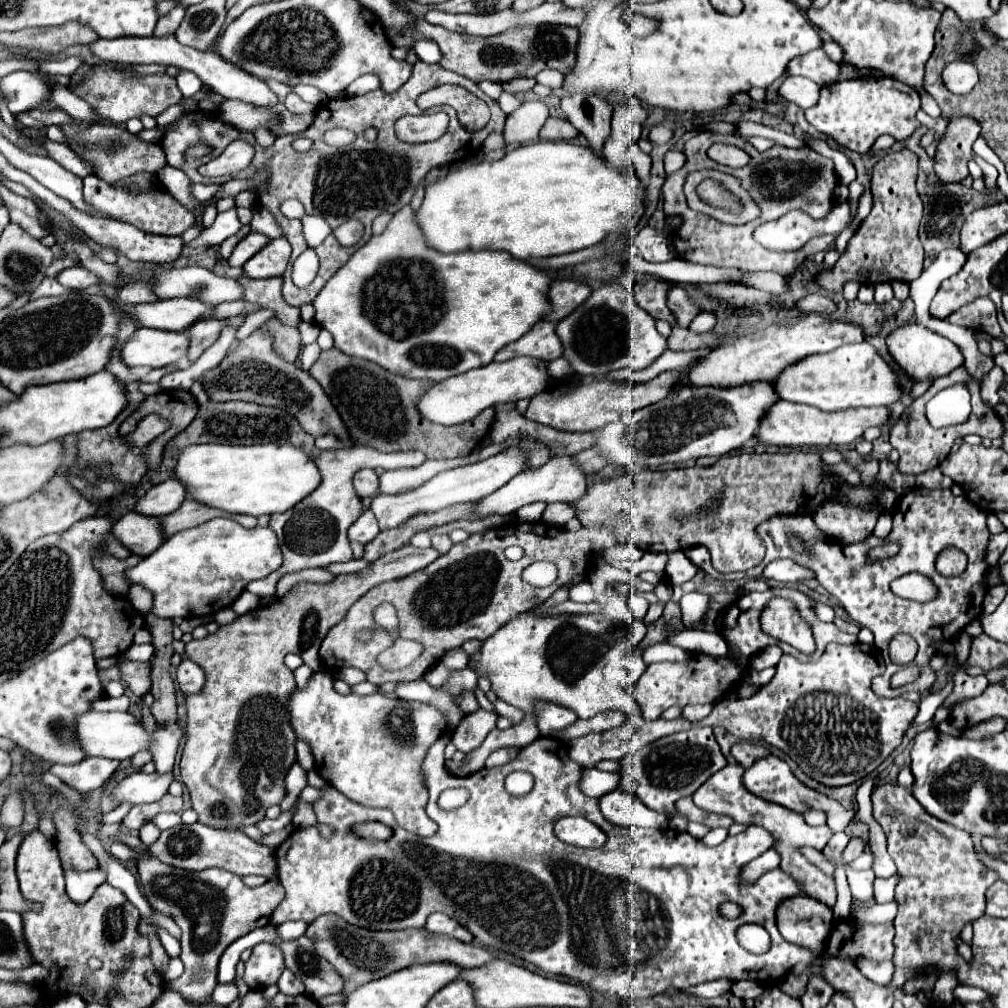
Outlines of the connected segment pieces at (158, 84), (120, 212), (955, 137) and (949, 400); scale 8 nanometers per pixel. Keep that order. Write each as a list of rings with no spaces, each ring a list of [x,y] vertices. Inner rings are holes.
[[[95,66],[89,78],[81,86],[73,88],[73,92],[85,98],[103,116],[103,122],[113,122],[113,124],[125,124],[127,120],[141,118],[143,114],[155,118],[169,106],[183,100],[183,96],[179,96],[181,92],[177,88],[177,82],[171,76],[127,78],[121,76],[121,68],[113,66]]]
[[[87,176],[83,180],[83,184],[85,184],[83,198],[85,198],[85,202],[89,202],[89,206],[93,206],[95,210],[99,210],[107,216],[113,216],[115,220],[133,224],[135,228],[139,228],[143,232],[163,234],[163,236],[181,236],[187,228],[191,228],[195,224],[193,214],[189,214],[161,184],[153,186],[153,190],[149,190],[149,192],[117,190],[115,186],[107,184],[95,176]]]
[[[955,116],[936,150],[935,172],[939,182],[961,182],[967,178],[967,162],[973,158],[973,142],[979,136],[979,122],[971,116]]]
[[[955,384],[941,390],[927,402],[927,420],[933,428],[947,428],[961,424],[969,418],[969,390],[963,384]]]

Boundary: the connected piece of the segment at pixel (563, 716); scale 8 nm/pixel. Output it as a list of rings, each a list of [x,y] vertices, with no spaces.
[[[539,702],[535,712],[535,724],[543,736],[551,736],[555,730],[563,730],[577,720],[577,714],[561,704]]]

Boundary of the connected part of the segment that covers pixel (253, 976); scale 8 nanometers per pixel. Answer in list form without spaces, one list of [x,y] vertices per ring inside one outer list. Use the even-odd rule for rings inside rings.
[[[257,944],[247,960],[243,980],[249,984],[251,990],[261,990],[269,984],[277,984],[283,966],[283,952],[273,944]]]

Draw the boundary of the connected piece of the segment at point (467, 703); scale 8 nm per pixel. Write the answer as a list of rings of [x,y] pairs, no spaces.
[[[465,692],[465,694],[463,694],[463,698],[461,698],[459,708],[461,708],[461,712],[463,712],[463,714],[471,714],[471,712],[475,712],[475,710],[479,708],[479,702],[477,702],[475,694],[473,694],[473,692]]]

